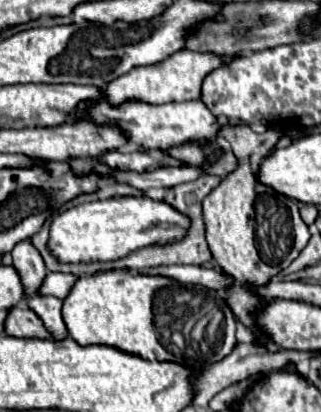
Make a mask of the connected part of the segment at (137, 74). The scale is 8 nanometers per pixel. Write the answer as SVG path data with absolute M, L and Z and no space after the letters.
M182 49L168 57L162 63L150 65L150 67L134 67L130 73L114 79L104 87L106 97L110 103L118 105L128 99L140 99L146 103L168 103L168 101L188 101L188 99L200 99L202 97L202 79L210 75L210 71L216 71L218 67L232 61L232 57L226 55L214 55L214 53L200 53Z

